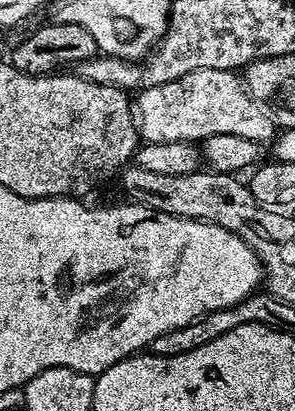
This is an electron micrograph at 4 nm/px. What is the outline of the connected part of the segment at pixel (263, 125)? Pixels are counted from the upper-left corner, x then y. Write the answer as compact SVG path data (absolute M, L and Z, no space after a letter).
M199 69L175 81L155 85L132 100L133 124L144 142L183 141L196 144L215 133L235 133L258 141L274 138L272 115L248 91L240 74L223 69Z

